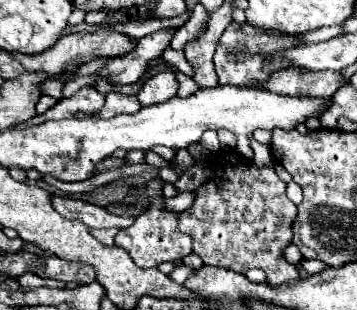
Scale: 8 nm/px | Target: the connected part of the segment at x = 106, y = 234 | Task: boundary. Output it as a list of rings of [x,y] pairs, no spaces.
[[[91,229],[91,235],[95,239],[99,239],[101,243],[105,243],[105,245],[115,245],[113,243],[113,237],[117,235],[117,231],[119,229]]]

